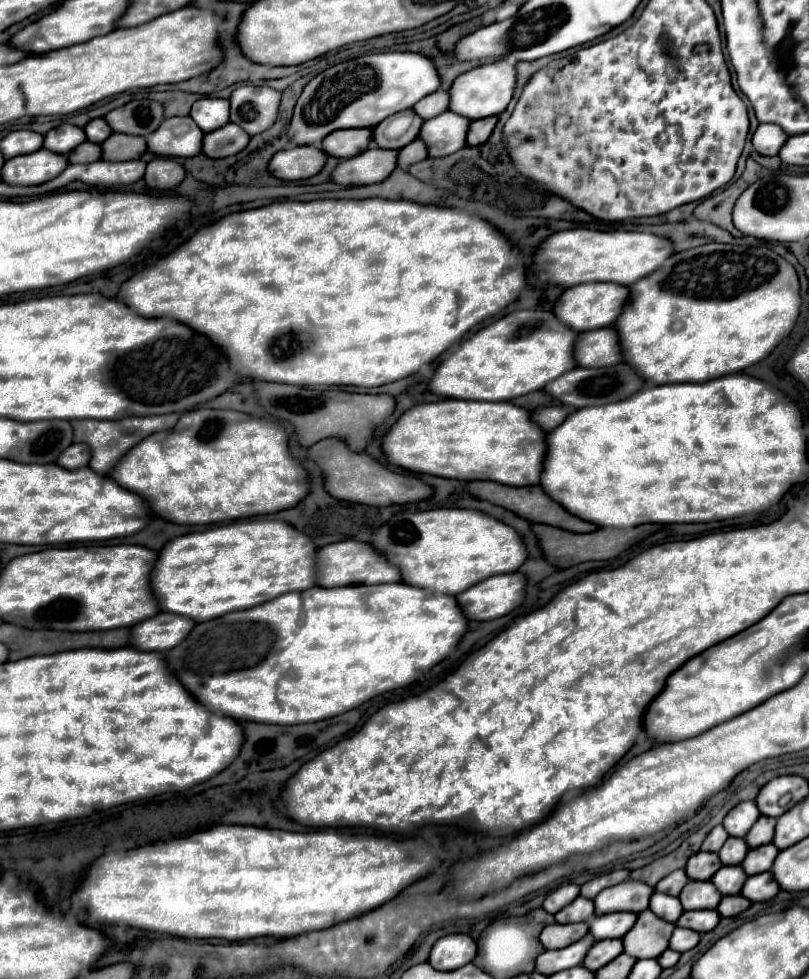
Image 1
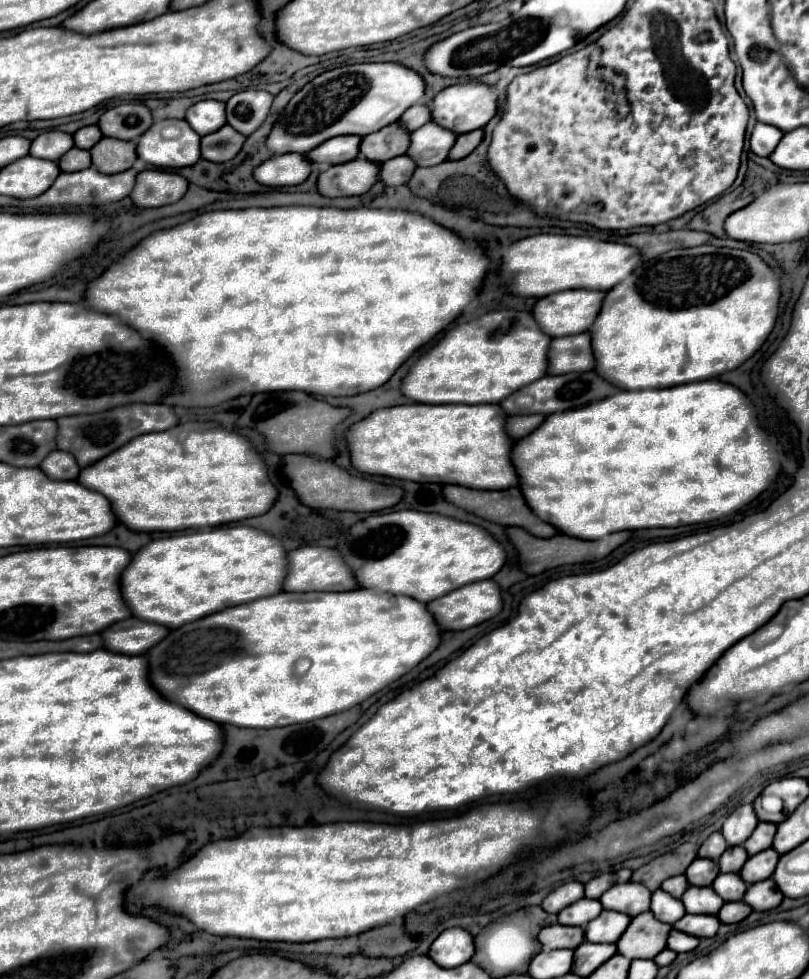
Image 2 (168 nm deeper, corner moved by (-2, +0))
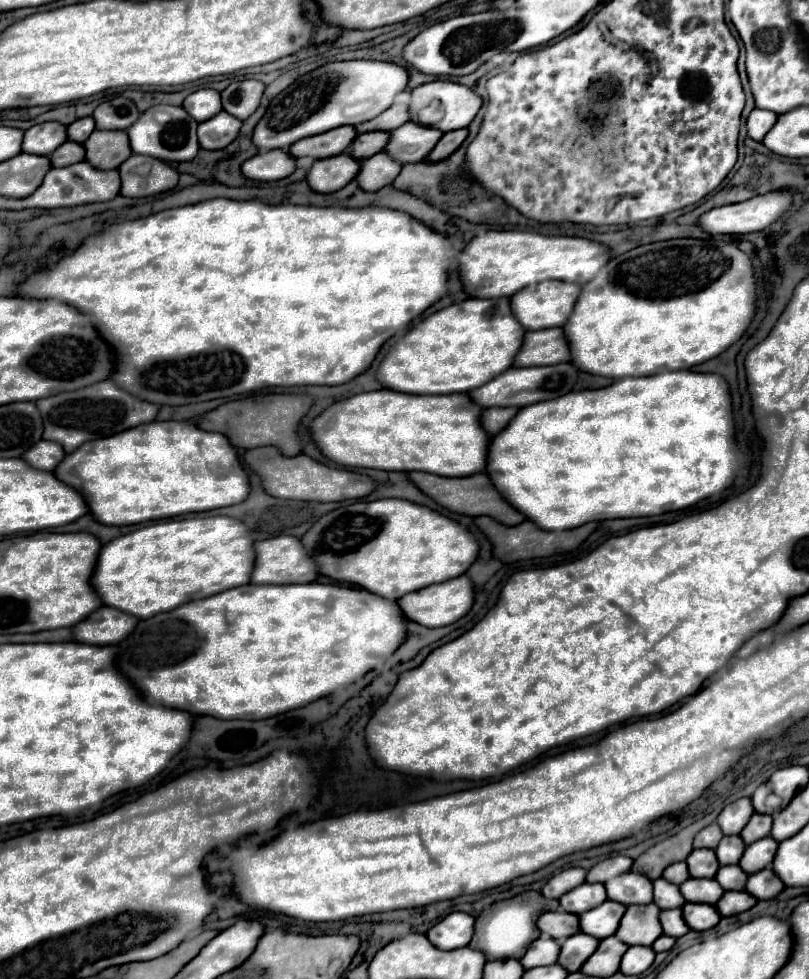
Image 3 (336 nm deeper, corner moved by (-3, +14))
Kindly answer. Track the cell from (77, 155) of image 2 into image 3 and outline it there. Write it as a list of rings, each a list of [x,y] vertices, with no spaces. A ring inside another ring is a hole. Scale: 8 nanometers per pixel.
[[[73,140],[63,142],[51,156],[51,164],[53,166],[67,166],[67,164],[75,164],[79,160],[85,158],[85,148],[83,144],[77,144]]]

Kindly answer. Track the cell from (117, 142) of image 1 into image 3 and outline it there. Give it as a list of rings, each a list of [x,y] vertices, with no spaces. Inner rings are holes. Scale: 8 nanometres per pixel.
[[[95,130],[83,146],[87,150],[85,160],[103,170],[119,168],[133,154],[129,136],[123,130]]]

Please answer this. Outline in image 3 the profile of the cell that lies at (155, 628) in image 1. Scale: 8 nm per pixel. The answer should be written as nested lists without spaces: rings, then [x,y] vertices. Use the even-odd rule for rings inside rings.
[[[99,608],[87,620],[79,622],[73,628],[75,642],[85,644],[119,644],[123,642],[139,624],[139,620],[127,612],[119,612],[117,608]]]

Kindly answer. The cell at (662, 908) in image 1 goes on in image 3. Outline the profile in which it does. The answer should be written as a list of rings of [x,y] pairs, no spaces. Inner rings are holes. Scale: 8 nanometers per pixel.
[[[657,878],[653,882],[653,890],[655,890],[655,898],[653,902],[661,908],[661,910],[671,910],[671,908],[681,908],[685,904],[679,886],[667,882],[665,878]]]

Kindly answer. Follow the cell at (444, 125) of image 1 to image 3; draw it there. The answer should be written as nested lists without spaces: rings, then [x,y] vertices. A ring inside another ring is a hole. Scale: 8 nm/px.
[[[407,122],[403,124],[403,128],[397,128],[389,134],[391,140],[385,152],[391,152],[391,156],[395,156],[403,164],[425,160],[443,136],[441,130],[433,126],[421,126],[417,122]]]

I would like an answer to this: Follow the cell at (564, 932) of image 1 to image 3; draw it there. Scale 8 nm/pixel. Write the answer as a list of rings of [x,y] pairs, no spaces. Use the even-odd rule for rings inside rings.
[[[543,912],[537,920],[537,926],[543,934],[549,934],[551,938],[563,942],[567,936],[579,932],[579,916],[569,912]]]

